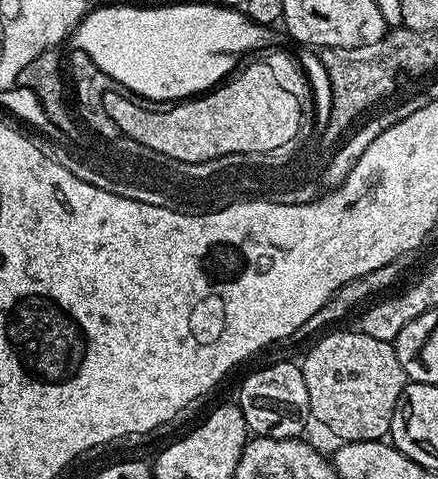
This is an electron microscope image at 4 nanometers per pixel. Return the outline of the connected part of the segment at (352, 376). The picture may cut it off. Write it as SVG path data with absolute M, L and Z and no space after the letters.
M359 329L327 334L312 342L317 341L309 348L304 362L299 363L302 380L306 380L306 393L310 396L308 408L311 417L315 421L317 418L334 437L340 438L341 443L378 442L387 439L392 429L392 417L398 404L398 396L402 396L406 385L406 375L402 364L398 364L395 345L374 340L374 336L366 336Z

